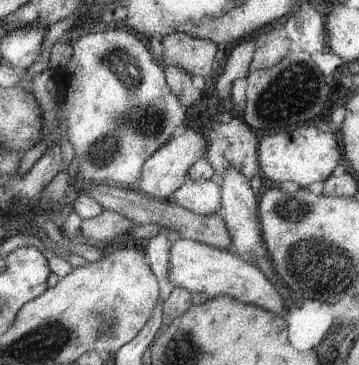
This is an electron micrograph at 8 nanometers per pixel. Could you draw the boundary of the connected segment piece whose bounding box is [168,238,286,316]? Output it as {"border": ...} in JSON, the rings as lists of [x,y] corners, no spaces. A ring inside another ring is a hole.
{"border":[[[178,239],[171,244],[171,271],[168,280],[175,288],[184,288],[191,293],[204,293],[209,298],[231,296],[244,304],[251,304],[264,310],[272,310],[280,316],[286,314],[286,302],[268,280],[260,268],[253,263],[242,260],[232,250],[219,249],[190,239]]]}

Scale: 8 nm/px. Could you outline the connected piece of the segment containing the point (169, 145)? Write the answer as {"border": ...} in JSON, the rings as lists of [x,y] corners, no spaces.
{"border":[[[183,128],[175,134],[164,146],[161,146],[152,156],[144,162],[140,180],[134,189],[140,190],[155,199],[167,200],[175,190],[186,182],[189,168],[201,158],[209,145],[209,139],[194,131],[192,128]]]}

